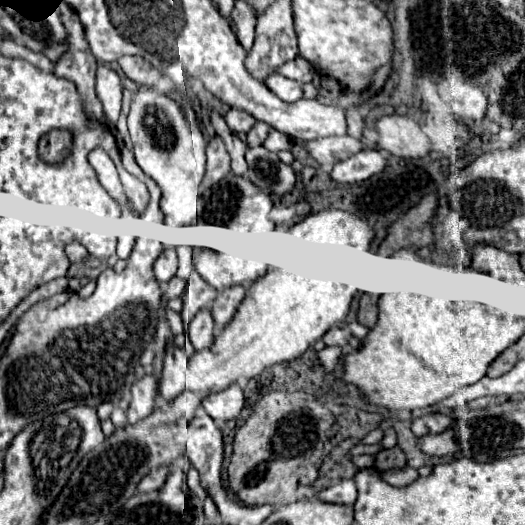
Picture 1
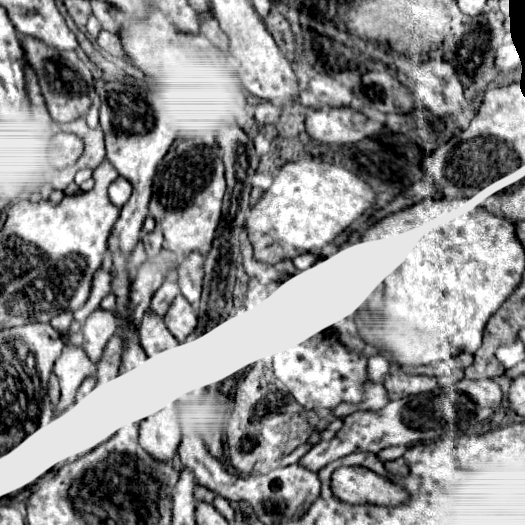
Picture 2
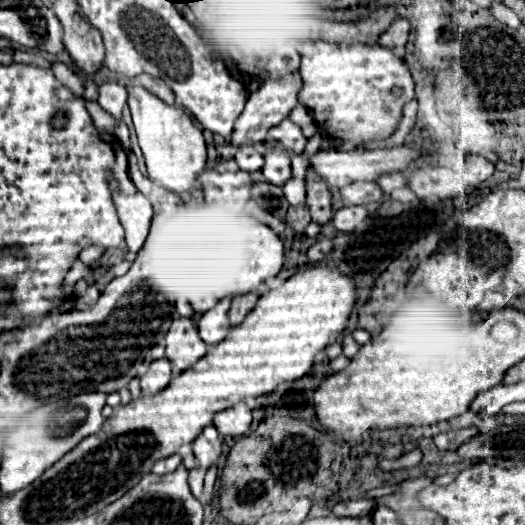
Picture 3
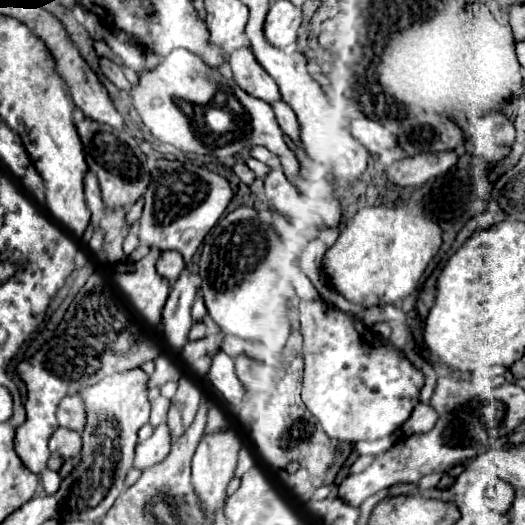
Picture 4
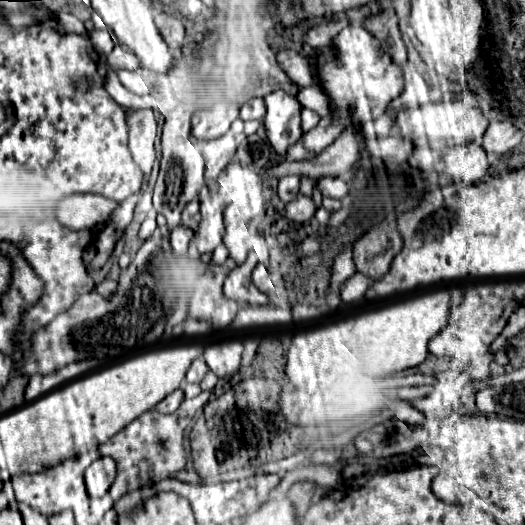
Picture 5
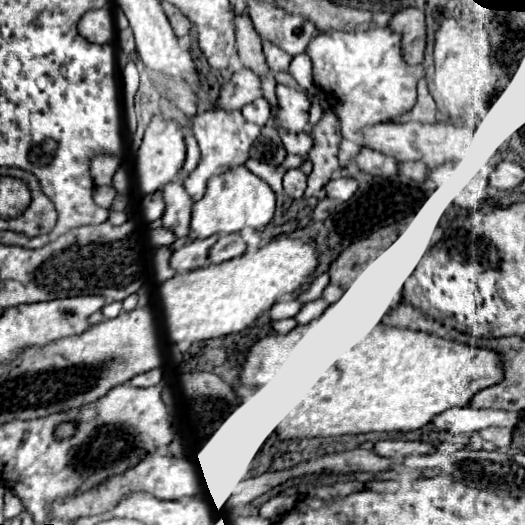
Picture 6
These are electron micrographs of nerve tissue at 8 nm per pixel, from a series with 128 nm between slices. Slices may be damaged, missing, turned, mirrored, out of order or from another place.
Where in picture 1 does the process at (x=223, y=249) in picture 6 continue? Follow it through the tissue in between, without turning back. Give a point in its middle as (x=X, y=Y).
(x=225, y=308)

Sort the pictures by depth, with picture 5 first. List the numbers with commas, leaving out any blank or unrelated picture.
5, 6, 3, 1, 2, 4

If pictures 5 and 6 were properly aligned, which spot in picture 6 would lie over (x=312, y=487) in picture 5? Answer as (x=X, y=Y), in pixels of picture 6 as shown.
(x=255, y=511)

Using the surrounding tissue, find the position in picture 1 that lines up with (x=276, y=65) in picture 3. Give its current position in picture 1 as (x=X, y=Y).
(x=265, y=22)

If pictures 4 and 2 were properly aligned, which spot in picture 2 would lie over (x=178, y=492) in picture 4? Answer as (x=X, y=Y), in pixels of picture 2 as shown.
(x=120, y=477)

